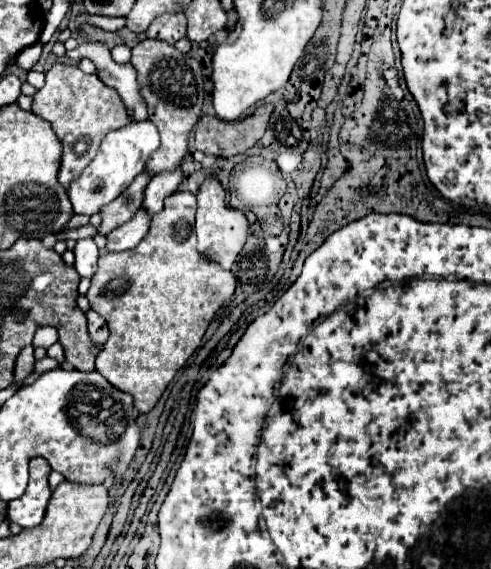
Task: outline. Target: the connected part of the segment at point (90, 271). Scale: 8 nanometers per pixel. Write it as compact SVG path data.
M92 237L88 239L80 239L76 243L76 249L74 249L74 255L76 255L76 271L80 277L92 277L96 271L98 271L98 247L96 243L92 241Z

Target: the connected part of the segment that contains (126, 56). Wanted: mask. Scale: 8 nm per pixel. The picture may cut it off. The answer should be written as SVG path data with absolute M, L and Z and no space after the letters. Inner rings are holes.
M124 43L116 45L116 47L112 49L112 59L114 59L116 63L128 63L128 61L130 61L130 47L124 45Z

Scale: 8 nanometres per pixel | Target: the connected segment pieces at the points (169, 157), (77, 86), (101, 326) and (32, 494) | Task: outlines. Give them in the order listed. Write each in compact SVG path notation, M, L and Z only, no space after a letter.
M144 39L132 49L132 63L138 71L140 95L148 103L148 119L160 131L160 147L152 153L152 159L146 163L150 175L162 171L176 171L188 153L188 135L196 121L200 119L200 109L204 103L204 81L202 65L186 53L180 53L174 45L162 39Z
M52 65L46 71L46 85L34 95L32 113L50 121L64 147L58 181L66 189L94 159L102 137L116 127L124 127L124 123L128 123L130 119L116 89L100 83L96 75L82 73L74 65Z
M92 309L86 313L86 317L88 317L88 333L90 333L92 343L104 345L108 339L108 327L106 327L104 319L100 319L100 315L96 315L96 311L92 311Z
M36 457L30 463L30 481L22 497L14 499L6 507L6 517L12 523L18 523L20 527L36 527L46 511L46 503L52 495L48 487L48 475L50 475L50 465L46 459Z

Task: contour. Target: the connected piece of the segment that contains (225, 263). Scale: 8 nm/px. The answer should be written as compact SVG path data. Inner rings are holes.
M208 177L198 191L198 211L196 211L196 233L198 233L198 251L212 263L218 263L222 269L230 271L236 255L244 247L248 233L248 219L242 211L226 205L226 193L222 185Z

